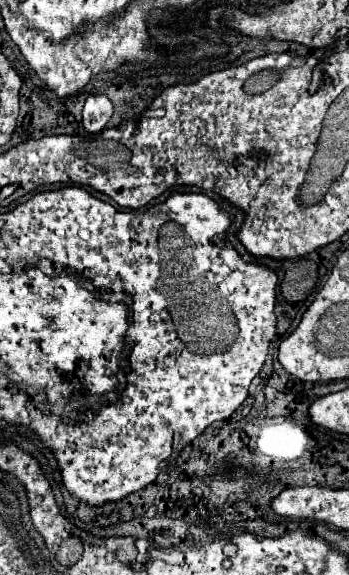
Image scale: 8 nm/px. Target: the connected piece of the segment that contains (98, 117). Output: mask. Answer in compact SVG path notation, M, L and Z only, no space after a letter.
M89 96L83 106L83 128L89 134L97 134L105 128L113 116L113 104L107 96Z

